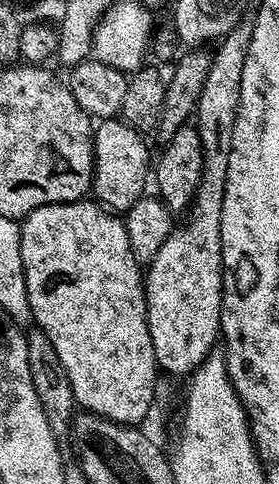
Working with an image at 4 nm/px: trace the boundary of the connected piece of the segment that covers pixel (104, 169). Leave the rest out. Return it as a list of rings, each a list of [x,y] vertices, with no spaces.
[[[119,117],[97,121],[94,126],[94,168],[92,189],[95,201],[113,212],[127,212],[137,200],[145,197],[144,177],[150,174],[145,135]]]

